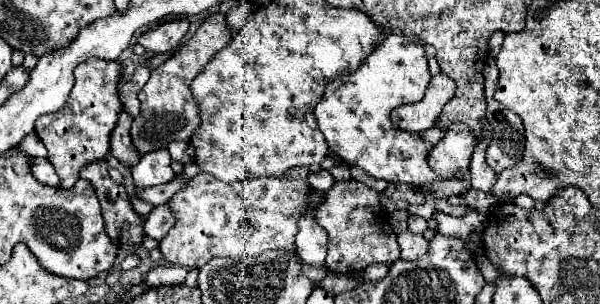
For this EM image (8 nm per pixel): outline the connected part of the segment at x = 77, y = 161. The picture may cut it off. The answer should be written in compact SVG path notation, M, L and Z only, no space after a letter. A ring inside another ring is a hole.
M90 58L76 68L76 82L68 96L68 102L62 112L46 114L36 120L36 132L28 134L18 148L34 158L46 158L56 168L60 176L62 188L72 188L78 178L80 170L96 160L102 160L110 150L110 132L118 122L118 114L122 104L118 100L118 84L122 78L122 64L120 62L106 62L98 58ZM42 142L46 148L42 146Z

